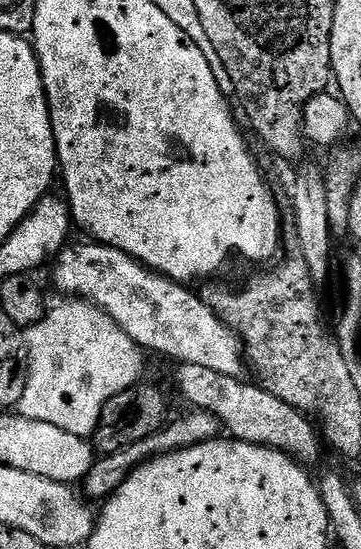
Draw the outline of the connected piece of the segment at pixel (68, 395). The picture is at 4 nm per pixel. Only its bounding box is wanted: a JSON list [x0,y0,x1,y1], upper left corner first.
[17,296,144,439]

